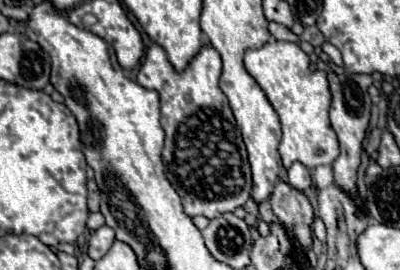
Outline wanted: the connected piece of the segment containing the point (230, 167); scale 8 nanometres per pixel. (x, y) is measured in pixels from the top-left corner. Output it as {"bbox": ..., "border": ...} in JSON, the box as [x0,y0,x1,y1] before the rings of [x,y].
{"bbox":[137,45,251,219],"border":[[[151,45],[137,75],[139,85],[157,91],[161,97],[161,127],[165,131],[165,147],[163,147],[165,173],[169,183],[181,197],[183,209],[189,217],[203,215],[207,219],[215,219],[221,217],[223,213],[235,211],[237,207],[245,207],[245,203],[251,199],[251,167],[245,143],[237,129],[229,101],[219,89],[219,77],[221,77],[221,57],[211,45],[205,45],[183,73],[175,73],[171,63],[167,61],[165,51],[159,45]]]}

